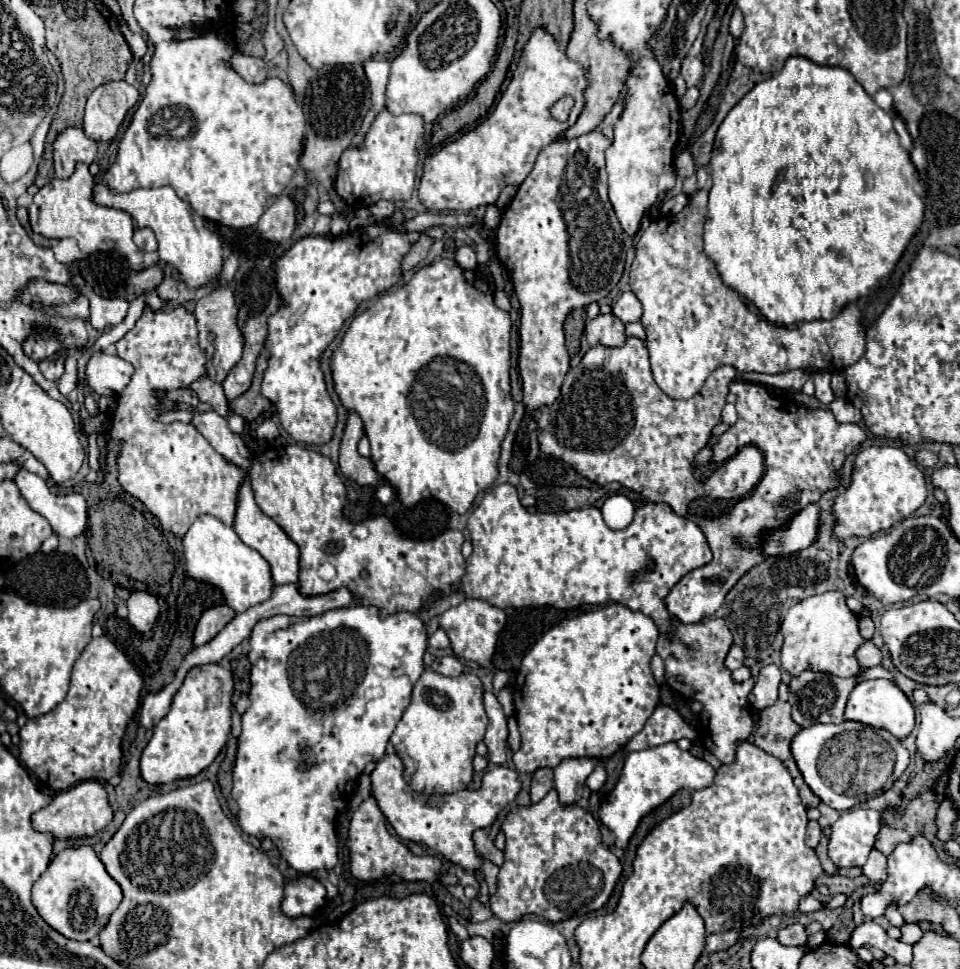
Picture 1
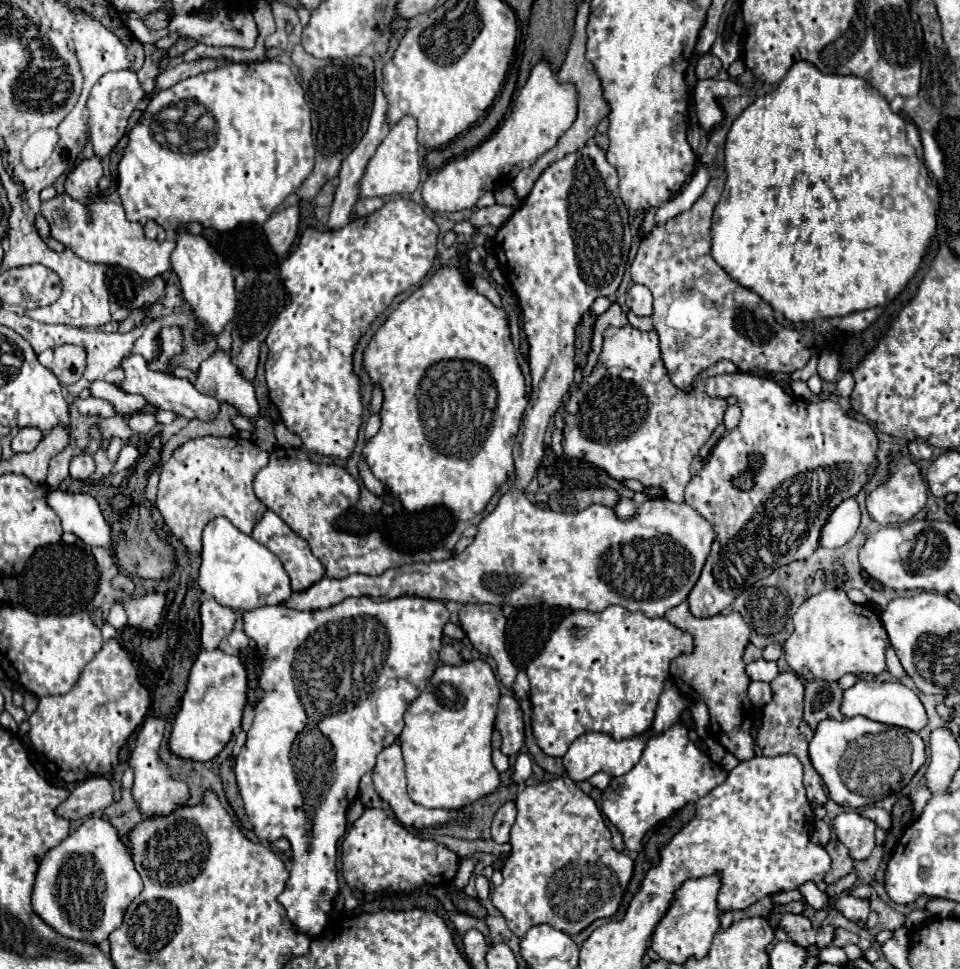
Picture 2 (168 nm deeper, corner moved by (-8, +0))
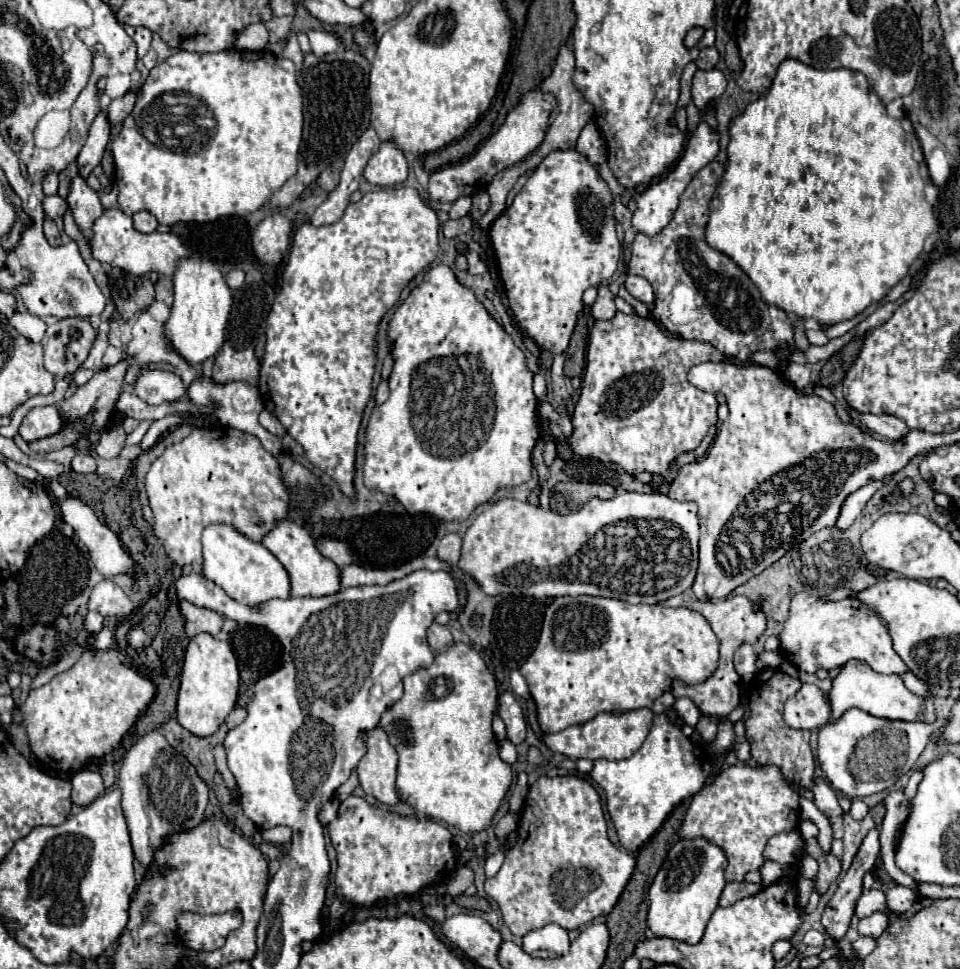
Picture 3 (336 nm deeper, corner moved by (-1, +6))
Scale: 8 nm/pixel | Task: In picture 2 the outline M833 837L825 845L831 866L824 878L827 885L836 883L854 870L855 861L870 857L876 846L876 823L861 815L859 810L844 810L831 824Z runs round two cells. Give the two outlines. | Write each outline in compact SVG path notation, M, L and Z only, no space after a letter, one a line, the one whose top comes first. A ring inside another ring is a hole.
M844 810L831 824L834 837L846 846L849 858L864 861L870 857L876 846L876 823L861 815L859 810Z
M832 837L829 843L825 845L825 849L828 856L831 857L831 866L828 874L824 878L824 882L827 885L836 883L841 877L847 876L852 870L854 870L854 860L849 858L848 849L844 844L840 843L838 838Z

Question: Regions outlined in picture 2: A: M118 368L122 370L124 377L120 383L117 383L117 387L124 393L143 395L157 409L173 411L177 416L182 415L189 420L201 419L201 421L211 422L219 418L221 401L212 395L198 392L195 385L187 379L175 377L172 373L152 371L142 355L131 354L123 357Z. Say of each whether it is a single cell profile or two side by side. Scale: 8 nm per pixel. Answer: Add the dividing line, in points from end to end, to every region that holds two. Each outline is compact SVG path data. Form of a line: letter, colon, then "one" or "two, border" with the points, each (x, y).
A: one

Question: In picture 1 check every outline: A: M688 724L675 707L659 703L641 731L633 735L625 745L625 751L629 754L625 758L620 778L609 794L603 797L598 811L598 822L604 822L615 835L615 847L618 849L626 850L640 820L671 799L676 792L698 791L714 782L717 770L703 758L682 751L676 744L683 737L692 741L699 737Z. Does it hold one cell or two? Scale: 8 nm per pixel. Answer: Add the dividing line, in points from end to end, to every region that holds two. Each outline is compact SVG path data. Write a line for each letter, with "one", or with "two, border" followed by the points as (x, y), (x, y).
A: two, border (675, 742), (672, 740), (642, 750), (629, 752)

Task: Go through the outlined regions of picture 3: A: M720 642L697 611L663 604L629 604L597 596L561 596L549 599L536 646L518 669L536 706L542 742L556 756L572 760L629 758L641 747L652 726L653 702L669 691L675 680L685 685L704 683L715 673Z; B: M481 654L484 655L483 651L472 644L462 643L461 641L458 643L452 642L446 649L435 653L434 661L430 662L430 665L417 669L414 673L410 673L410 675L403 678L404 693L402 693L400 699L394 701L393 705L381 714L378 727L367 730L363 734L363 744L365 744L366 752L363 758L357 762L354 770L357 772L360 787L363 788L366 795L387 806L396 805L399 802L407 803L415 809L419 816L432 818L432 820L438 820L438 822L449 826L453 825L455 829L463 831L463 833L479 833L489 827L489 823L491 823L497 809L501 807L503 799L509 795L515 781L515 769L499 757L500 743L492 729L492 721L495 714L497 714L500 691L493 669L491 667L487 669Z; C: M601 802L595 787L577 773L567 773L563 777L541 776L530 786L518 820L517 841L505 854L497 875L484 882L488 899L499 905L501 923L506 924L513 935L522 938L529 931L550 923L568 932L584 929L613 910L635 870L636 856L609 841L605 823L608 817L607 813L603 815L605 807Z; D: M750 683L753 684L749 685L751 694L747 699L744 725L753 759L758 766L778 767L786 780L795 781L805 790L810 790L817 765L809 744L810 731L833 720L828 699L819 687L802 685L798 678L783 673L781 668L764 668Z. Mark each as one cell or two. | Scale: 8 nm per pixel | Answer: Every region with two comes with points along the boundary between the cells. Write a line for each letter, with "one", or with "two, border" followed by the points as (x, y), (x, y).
A: two, border (650, 708), (601, 711), (585, 722), (557, 732), (541, 731)
B: two, border (380, 726), (397, 755), (395, 789), (400, 801)
C: one
D: two, border (801, 684), (784, 703), (783, 719), (792, 728), (807, 729), (809, 731)

